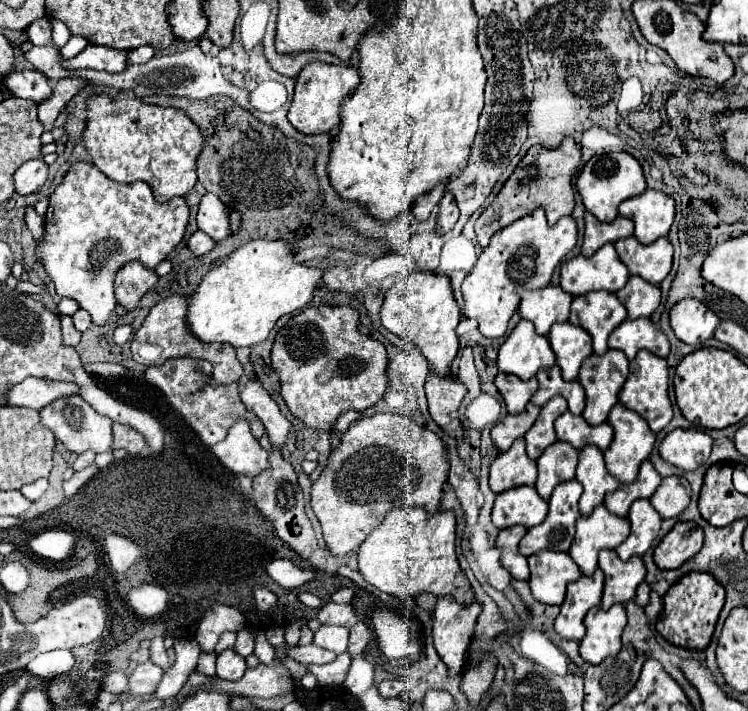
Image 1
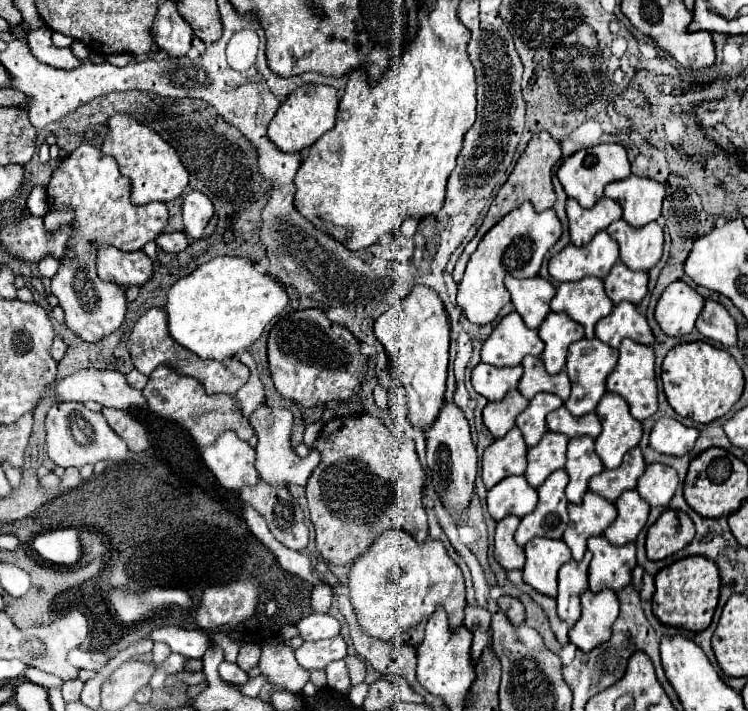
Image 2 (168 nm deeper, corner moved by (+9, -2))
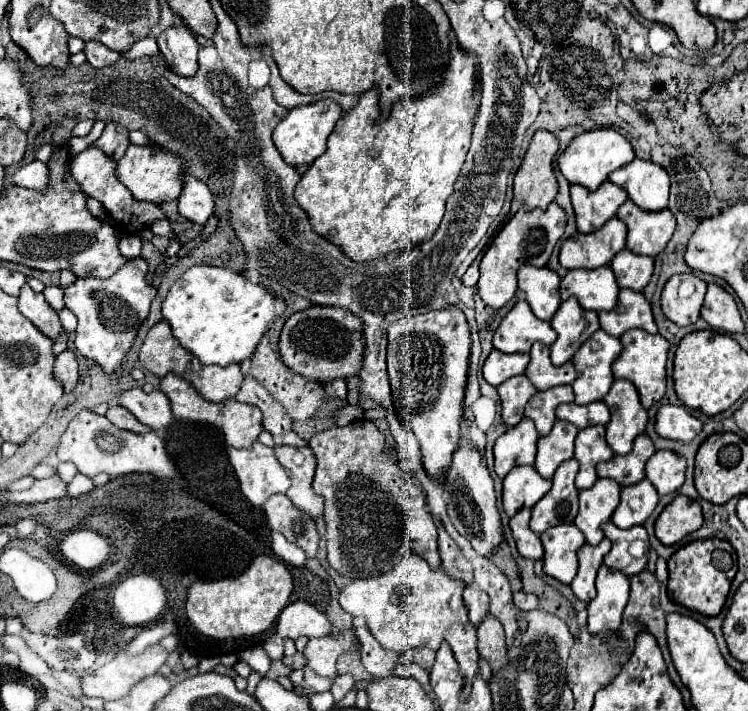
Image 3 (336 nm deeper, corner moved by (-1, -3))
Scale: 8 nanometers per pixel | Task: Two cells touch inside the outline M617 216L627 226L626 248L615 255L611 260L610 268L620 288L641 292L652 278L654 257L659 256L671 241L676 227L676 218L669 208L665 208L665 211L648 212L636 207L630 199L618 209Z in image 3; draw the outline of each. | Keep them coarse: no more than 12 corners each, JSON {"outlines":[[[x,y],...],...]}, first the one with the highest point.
{"outlines":[[[630,199],[617,216],[626,247],[659,256],[676,227],[669,208],[648,212]],[[626,247],[611,260],[620,288],[641,292],[654,257]]]}

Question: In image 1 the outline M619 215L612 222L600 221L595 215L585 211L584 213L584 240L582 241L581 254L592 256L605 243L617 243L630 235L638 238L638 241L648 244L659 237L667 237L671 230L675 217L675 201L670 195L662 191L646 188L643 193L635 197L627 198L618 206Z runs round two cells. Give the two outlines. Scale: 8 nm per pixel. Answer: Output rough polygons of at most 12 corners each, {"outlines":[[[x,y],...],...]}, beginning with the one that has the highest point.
{"outlines":[[[646,188],[618,206],[634,222],[634,236],[648,244],[667,237],[675,201]],[[584,213],[581,254],[592,256],[605,243],[634,234],[634,222],[617,215],[612,222]]]}

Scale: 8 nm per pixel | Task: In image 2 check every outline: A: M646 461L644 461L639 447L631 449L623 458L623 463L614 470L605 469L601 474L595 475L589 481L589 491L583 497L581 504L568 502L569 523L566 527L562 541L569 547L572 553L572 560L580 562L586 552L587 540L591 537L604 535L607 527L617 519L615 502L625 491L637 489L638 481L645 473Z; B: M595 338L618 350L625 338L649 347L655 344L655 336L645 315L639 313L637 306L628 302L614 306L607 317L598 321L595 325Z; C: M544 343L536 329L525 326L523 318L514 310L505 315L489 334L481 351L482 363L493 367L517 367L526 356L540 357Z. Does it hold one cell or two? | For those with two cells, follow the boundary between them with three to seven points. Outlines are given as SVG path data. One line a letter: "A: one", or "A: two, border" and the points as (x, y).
A: two, border (589, 490), (599, 494), (613, 504)
B: one
C: one

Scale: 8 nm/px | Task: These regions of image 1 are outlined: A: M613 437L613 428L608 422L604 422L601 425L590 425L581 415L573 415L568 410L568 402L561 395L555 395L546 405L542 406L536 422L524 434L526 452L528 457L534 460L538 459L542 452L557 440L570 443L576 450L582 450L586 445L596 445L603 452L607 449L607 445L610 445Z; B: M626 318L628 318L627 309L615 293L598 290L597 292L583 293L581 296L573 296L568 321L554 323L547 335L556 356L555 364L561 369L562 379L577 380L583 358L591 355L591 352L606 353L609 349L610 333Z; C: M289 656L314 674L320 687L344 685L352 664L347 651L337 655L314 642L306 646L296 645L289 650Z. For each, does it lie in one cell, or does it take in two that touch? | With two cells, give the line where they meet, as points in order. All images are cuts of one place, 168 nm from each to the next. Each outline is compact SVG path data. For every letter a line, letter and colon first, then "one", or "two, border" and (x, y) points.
A: two, border (567, 410), (562, 412), (554, 421), (555, 435), (558, 439)
B: two, border (568, 321), (579, 324), (588, 333), (593, 351)
C: two, border (337, 655), (330, 662), (323, 664), (314, 662), (304, 665)

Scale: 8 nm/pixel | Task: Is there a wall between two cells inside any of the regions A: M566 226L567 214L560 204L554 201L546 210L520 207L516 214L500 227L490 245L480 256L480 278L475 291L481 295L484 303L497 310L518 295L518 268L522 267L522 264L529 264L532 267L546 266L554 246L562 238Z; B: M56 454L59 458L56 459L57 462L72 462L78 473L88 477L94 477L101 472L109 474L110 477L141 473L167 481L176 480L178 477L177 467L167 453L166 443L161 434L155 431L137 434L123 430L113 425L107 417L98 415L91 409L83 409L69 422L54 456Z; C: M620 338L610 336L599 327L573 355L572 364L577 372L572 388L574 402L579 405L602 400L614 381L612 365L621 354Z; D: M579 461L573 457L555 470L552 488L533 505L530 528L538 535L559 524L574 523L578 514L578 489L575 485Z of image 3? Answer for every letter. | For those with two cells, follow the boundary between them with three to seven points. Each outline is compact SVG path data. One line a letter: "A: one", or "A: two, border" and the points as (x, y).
A: one
B: one
C: one
D: one

